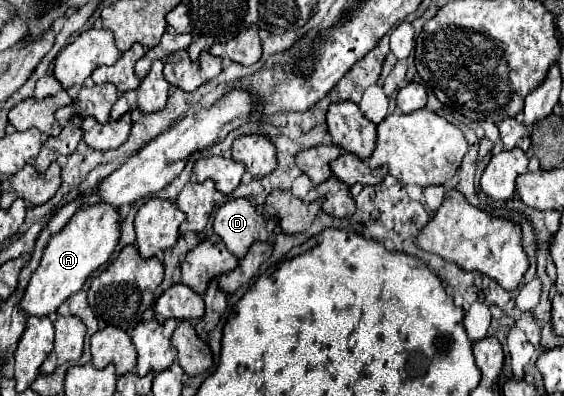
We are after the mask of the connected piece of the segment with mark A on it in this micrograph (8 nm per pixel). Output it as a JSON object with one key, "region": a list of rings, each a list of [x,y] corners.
{"region":[[[96,202],[84,210],[78,210],[70,222],[48,240],[48,246],[44,248],[44,256],[40,260],[40,266],[32,272],[28,288],[22,298],[22,308],[28,316],[46,316],[56,312],[56,308],[76,294],[86,278],[106,264],[118,244],[120,238],[120,214],[118,208],[108,206],[106,202]]]}

